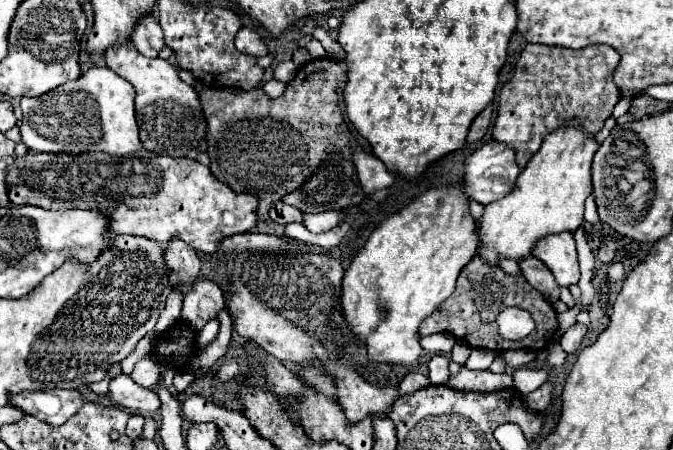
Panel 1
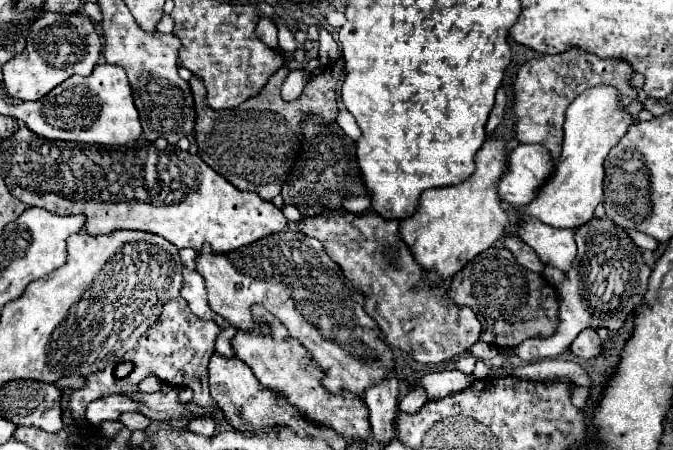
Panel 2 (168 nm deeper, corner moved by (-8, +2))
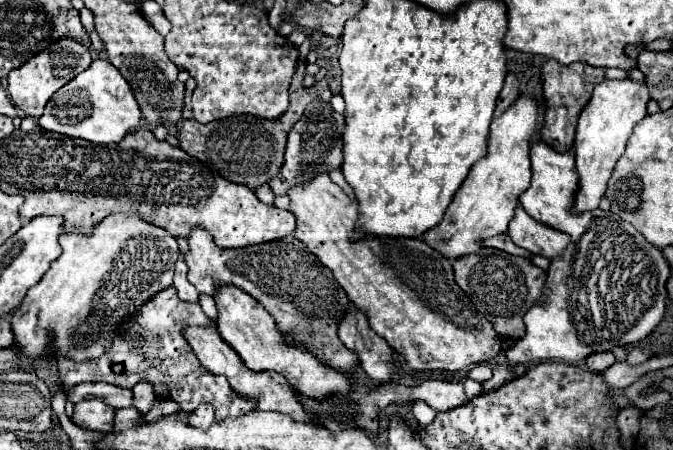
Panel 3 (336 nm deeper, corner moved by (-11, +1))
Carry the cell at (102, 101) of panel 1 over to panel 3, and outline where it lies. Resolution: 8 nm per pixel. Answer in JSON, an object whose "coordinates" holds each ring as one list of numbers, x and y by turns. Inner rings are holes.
{"coordinates":[[95,59,89,69,63,85,63,89,59,89,59,93,55,93,55,97,51,97,47,103,43,117,37,119,37,123,47,131,79,137,93,145,119,143,129,131,137,129,139,121,141,109,131,93,129,83,123,79,119,69,105,59]]}

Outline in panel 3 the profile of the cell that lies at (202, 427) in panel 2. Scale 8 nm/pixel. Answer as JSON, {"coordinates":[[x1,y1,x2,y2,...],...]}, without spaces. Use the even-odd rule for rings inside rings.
{"coordinates":[[209,403,199,405,191,415,189,415,189,425,199,427,199,429,209,429,209,425,215,421,213,417,213,407]]}

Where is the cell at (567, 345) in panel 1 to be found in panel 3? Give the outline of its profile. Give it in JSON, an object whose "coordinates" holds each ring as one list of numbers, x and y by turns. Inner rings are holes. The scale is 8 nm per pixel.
{"coordinates":[[595,353,595,355,587,357,585,363,591,373,603,373,605,369,609,369,615,363,615,357,613,357,613,353]]}

